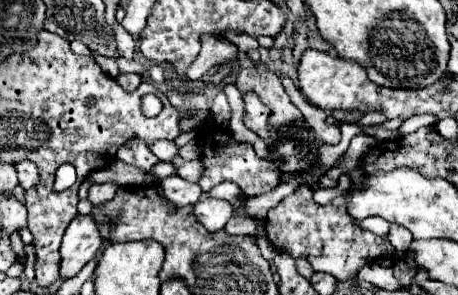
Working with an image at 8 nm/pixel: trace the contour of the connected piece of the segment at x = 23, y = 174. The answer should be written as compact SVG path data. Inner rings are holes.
M20 162L20 164L16 164L16 170L18 170L20 186L22 186L24 190L30 190L30 188L34 188L34 186L40 182L38 168L36 168L32 162Z

